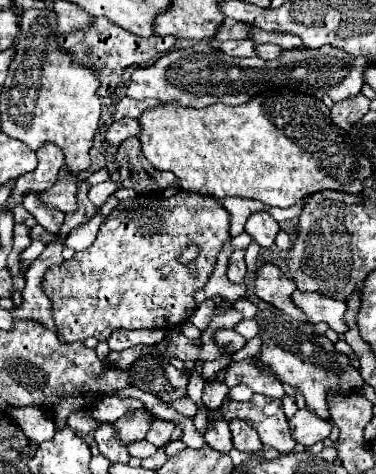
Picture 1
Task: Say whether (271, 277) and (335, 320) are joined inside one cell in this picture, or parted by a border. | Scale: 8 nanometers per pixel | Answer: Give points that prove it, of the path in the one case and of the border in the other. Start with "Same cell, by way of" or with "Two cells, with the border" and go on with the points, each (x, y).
Two cells, with the border (297, 289), (293, 293), (293, 301), (296, 303), (296, 306), (299, 306), (300, 310), (304, 312), (305, 317), (308, 317), (309, 322)

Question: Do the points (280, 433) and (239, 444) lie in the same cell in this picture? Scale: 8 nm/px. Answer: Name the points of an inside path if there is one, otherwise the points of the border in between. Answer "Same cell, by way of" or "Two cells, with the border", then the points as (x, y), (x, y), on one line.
Two cells, with the border (229, 423), (232, 420), (240, 419), (250, 424), (258, 432), (260, 440), (266, 448)

